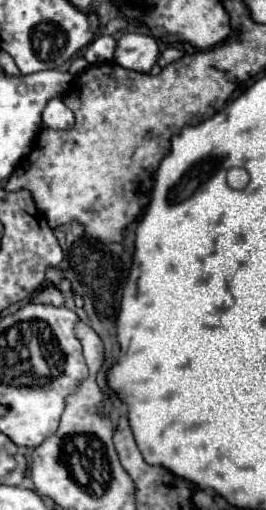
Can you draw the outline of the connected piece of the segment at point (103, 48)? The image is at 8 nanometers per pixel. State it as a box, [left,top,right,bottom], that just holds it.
[85,36,117,64]

